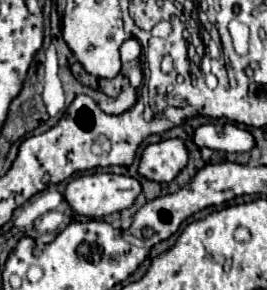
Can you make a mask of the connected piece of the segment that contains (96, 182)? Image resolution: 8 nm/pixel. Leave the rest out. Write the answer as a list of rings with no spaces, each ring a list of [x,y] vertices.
[[[100,172],[100,174],[84,174],[80,178],[70,180],[64,190],[64,198],[70,204],[72,212],[88,218],[102,218],[106,214],[114,214],[124,208],[130,208],[140,192],[142,192],[142,186],[136,178]]]

